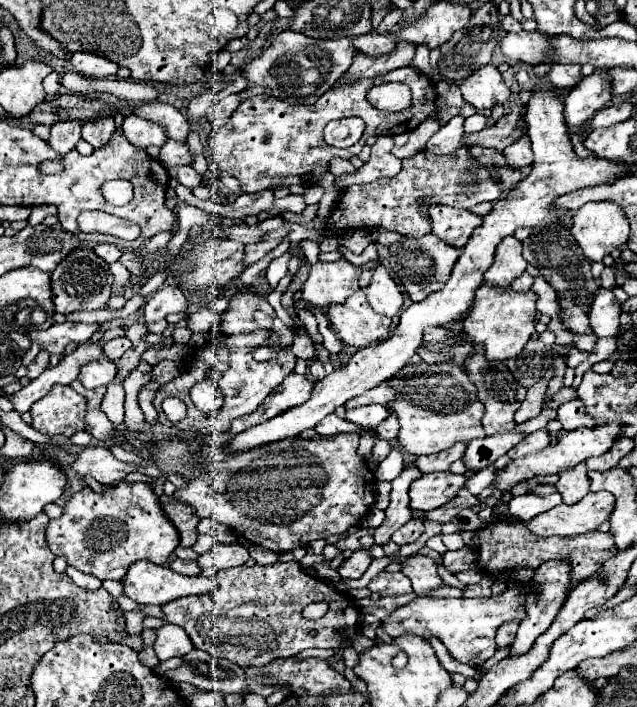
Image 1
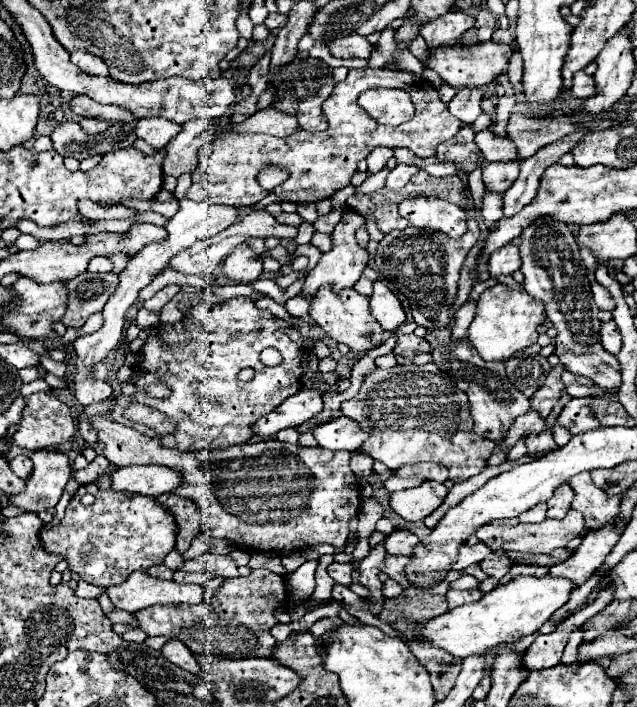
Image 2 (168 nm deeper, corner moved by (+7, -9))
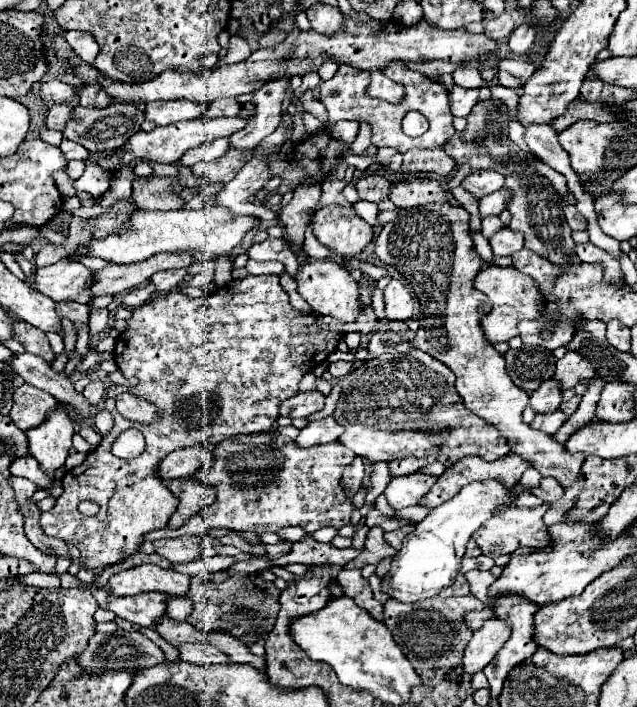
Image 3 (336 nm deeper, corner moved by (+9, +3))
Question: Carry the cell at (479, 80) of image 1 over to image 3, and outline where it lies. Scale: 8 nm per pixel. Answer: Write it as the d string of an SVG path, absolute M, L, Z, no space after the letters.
M460 86L450 88L450 106L454 116L468 116L476 102L478 102L478 90L468 90Z

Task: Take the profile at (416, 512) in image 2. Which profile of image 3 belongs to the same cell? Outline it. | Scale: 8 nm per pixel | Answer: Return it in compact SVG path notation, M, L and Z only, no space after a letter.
M410 474L410 476L392 478L384 490L384 496L388 498L388 504L396 510L414 506L436 484L436 480L438 480L436 476L428 476L428 474Z

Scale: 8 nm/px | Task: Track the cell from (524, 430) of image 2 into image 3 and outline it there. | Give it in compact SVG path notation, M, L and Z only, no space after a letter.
M546 380L540 384L538 390L532 392L530 396L530 406L538 412L538 414L550 414L554 410L558 410L558 406L562 404L562 392L560 392L560 384L556 380Z

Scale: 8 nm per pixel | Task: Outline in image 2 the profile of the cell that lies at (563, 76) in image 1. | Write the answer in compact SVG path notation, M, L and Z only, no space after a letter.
M582 70L576 72L576 76L572 78L572 88L568 90L570 96L574 98L588 98L594 94L594 78L586 76Z

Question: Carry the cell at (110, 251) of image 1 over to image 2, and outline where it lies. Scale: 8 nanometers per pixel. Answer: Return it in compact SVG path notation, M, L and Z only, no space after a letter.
M96 256L96 258L90 260L88 270L92 270L92 272L110 272L112 270L112 262L108 258L104 258L104 256Z

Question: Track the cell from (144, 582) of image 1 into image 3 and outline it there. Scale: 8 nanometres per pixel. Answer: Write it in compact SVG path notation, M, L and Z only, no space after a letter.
M142 564L110 578L106 590L118 596L132 596L142 592L162 592L168 596L182 596L190 588L190 576L180 574L172 568L164 570L154 564Z

